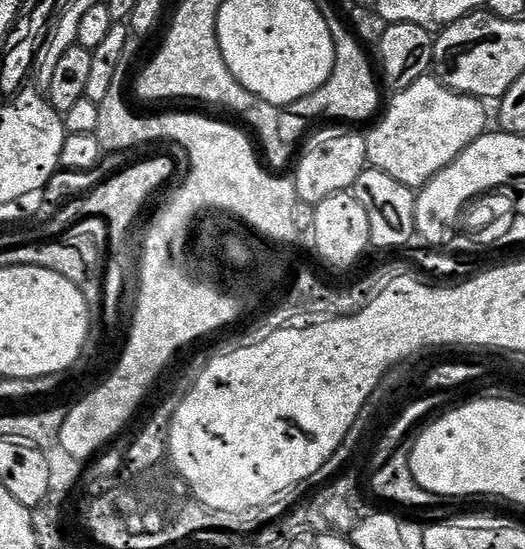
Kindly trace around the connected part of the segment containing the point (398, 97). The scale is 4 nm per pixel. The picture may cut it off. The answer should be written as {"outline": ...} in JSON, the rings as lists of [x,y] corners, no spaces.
{"outline":[[[431,74],[423,75],[418,81],[414,81],[414,85],[395,92],[391,98],[389,103],[387,100],[386,110],[383,112],[384,120],[372,132],[367,132],[368,161],[382,173],[390,173],[394,181],[402,181],[402,185],[413,189],[426,186],[439,171],[446,169],[446,165],[450,165],[450,161],[454,161],[454,157],[461,155],[490,127],[488,111],[484,108],[487,107],[485,100],[452,91]]]}

